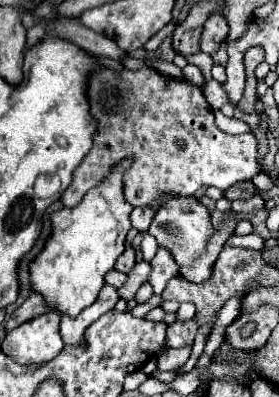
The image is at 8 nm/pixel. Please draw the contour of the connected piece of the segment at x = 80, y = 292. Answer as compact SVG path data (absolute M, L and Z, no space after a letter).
M126 163L114 167L110 177L102 185L90 189L76 207L60 209L50 215L52 233L44 243L44 249L30 263L32 291L42 295L48 309L60 315L78 317L78 313L90 307L98 291L104 285L104 275L114 269L116 259L124 253L124 239L130 225L132 207L122 197L122 173Z

